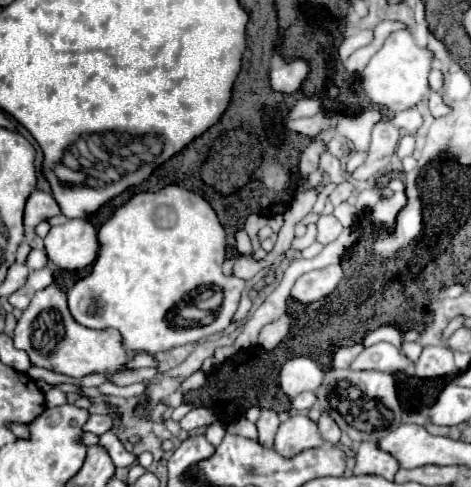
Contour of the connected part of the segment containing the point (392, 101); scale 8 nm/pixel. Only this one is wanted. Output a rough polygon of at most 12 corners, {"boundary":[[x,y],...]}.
{"boundary":[[408,30],[362,70],[372,104],[402,112],[428,98],[434,54]]}

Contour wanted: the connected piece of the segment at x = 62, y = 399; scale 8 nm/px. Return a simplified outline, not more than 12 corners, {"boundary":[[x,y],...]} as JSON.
{"boundary":[[58,388],[46,392],[46,406],[66,404],[66,394]]}

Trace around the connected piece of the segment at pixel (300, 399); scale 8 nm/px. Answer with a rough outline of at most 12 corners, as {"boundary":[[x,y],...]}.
{"boundary":[[302,392],[292,400],[292,408],[308,410],[316,402],[314,392]]}

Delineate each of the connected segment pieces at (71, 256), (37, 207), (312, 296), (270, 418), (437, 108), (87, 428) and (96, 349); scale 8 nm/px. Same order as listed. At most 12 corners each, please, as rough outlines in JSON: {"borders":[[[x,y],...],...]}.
{"borders":[[[88,220],[52,226],[46,254],[62,270],[80,270],[98,252]],[[36,190],[26,202],[24,226],[60,214],[48,192]],[[340,264],[306,272],[292,298],[302,304],[330,294],[342,278]],[[262,410],[256,420],[258,440],[264,446],[274,442],[278,416]],[[442,92],[430,94],[432,116],[446,116],[452,108],[442,100]],[[92,414],[84,432],[104,434],[112,430],[108,414]],[[58,286],[34,294],[14,346],[68,374],[130,370],[118,330],[80,326]]]}

